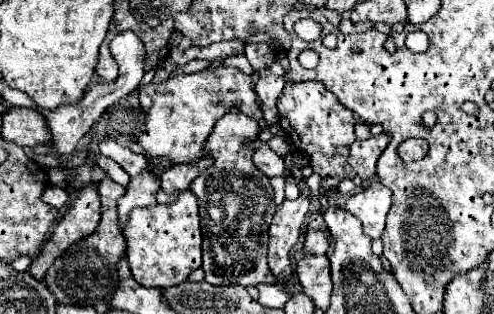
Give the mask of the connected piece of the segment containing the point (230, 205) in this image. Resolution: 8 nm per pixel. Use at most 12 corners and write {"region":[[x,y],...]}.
{"region":[[224,114],[214,164],[190,184],[210,284],[282,280],[266,262],[276,212],[248,144],[260,124]]}

